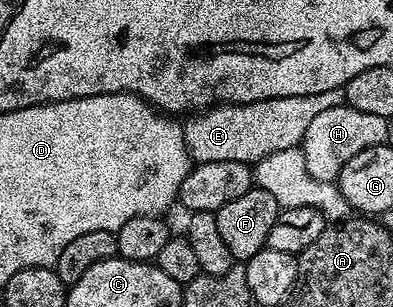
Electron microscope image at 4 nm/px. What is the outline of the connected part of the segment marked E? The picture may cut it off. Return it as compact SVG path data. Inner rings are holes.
M341 90L304 97L272 97L268 101L251 103L220 103L191 114L182 123L182 132L194 163L240 161L253 165L272 153L280 153L280 149L298 147L304 133L308 133L308 125L312 125L318 114L324 113L324 109L343 106L343 103Z

